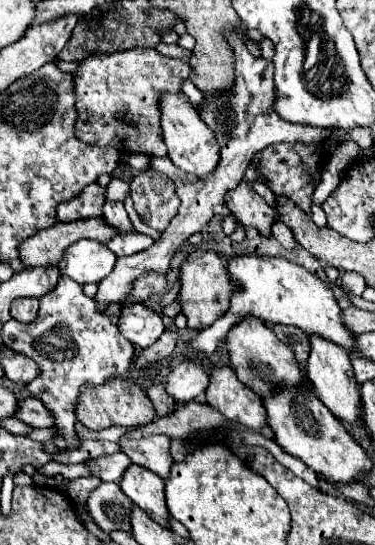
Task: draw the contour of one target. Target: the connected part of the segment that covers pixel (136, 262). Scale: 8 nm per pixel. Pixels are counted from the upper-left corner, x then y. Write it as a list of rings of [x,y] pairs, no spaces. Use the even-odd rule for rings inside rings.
[[[221,31],[225,41],[229,43],[235,59],[235,79],[233,85],[225,93],[209,93],[205,95],[203,103],[199,105],[197,113],[203,119],[203,123],[213,131],[217,143],[219,143],[219,165],[213,173],[207,177],[191,179],[191,177],[179,177],[179,171],[173,171],[173,163],[167,157],[155,157],[151,167],[165,173],[169,179],[173,179],[177,187],[177,195],[181,199],[181,207],[171,221],[171,225],[161,233],[161,239],[155,241],[149,249],[139,251],[137,255],[131,257],[121,257],[115,263],[115,269],[99,281],[99,289],[95,295],[97,309],[105,311],[111,303],[125,305],[127,295],[133,289],[133,283],[145,275],[145,273],[165,273],[169,269],[171,257],[177,251],[177,247],[193,233],[199,233],[215,215],[215,207],[223,205],[223,195],[225,191],[237,187],[237,183],[243,179],[245,169],[249,165],[249,159],[253,155],[273,143],[287,141],[287,143],[315,143],[317,139],[327,139],[331,131],[323,131],[321,127],[301,127],[301,125],[291,125],[289,121],[281,119],[271,107],[275,99],[275,87],[273,87],[273,63],[269,59],[259,59],[253,57],[245,45],[245,37],[237,35],[237,31]]]

